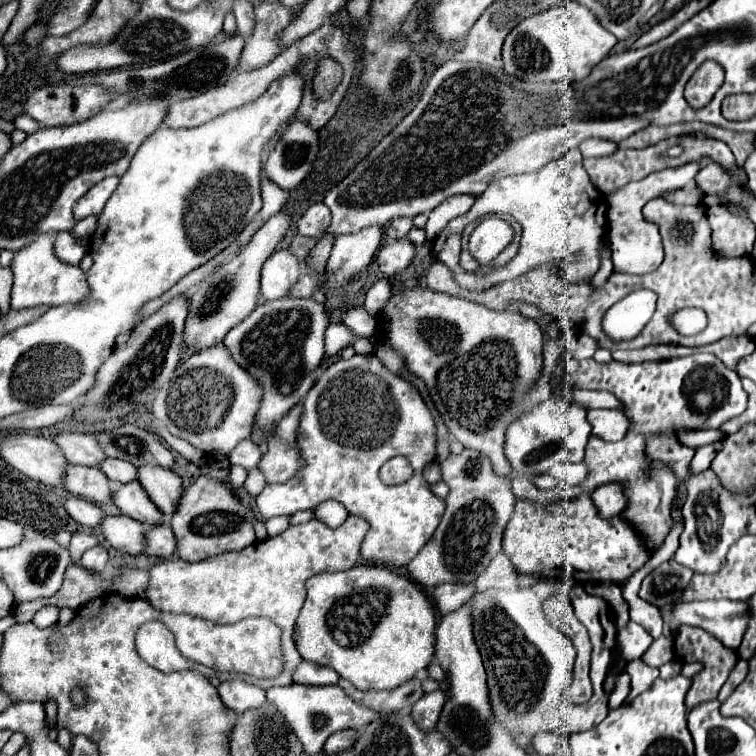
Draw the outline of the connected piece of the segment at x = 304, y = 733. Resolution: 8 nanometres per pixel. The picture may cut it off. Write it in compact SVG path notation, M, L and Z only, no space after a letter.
M301 684L273 686L267 690L267 702L275 704L277 710L285 716L285 720L297 734L307 754L321 752L331 732L339 732L345 728L361 730L365 724L371 724L373 720L379 718L379 712L373 712L371 708L365 708L363 704L353 702L337 684L333 686L301 686Z

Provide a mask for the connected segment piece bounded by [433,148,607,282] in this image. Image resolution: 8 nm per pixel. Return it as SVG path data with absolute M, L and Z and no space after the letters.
M577 148L563 154L559 160L553 160L529 174L515 174L503 180L493 182L485 194L481 194L473 208L453 218L445 226L445 234L435 240L433 252L447 266L455 268L461 254L461 232L469 222L479 220L487 214L509 214L523 226L523 240L517 256L503 266L503 276L515 278L529 268L535 268L543 262L559 260L563 262L561 270L567 282L577 282L581 278L593 276L599 270L599 248L607 232L607 202L603 194L591 184L587 172L581 166L581 152Z

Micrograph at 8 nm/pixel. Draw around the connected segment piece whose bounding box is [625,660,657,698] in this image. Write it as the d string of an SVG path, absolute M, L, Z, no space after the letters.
M641 660L629 662L625 666L625 670L631 674L631 698L635 694L641 694L643 690L647 690L653 684L653 680L657 678L657 668L645 666Z

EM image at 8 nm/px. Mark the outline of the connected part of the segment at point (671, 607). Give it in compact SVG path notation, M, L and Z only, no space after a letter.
M709 600L709 602L671 602L665 606L659 606L661 618L663 618L663 636L675 638L679 626L701 626L715 638L719 638L727 648L733 648L737 652L741 644L741 636L747 628L747 604L745 602L731 602L731 600Z

